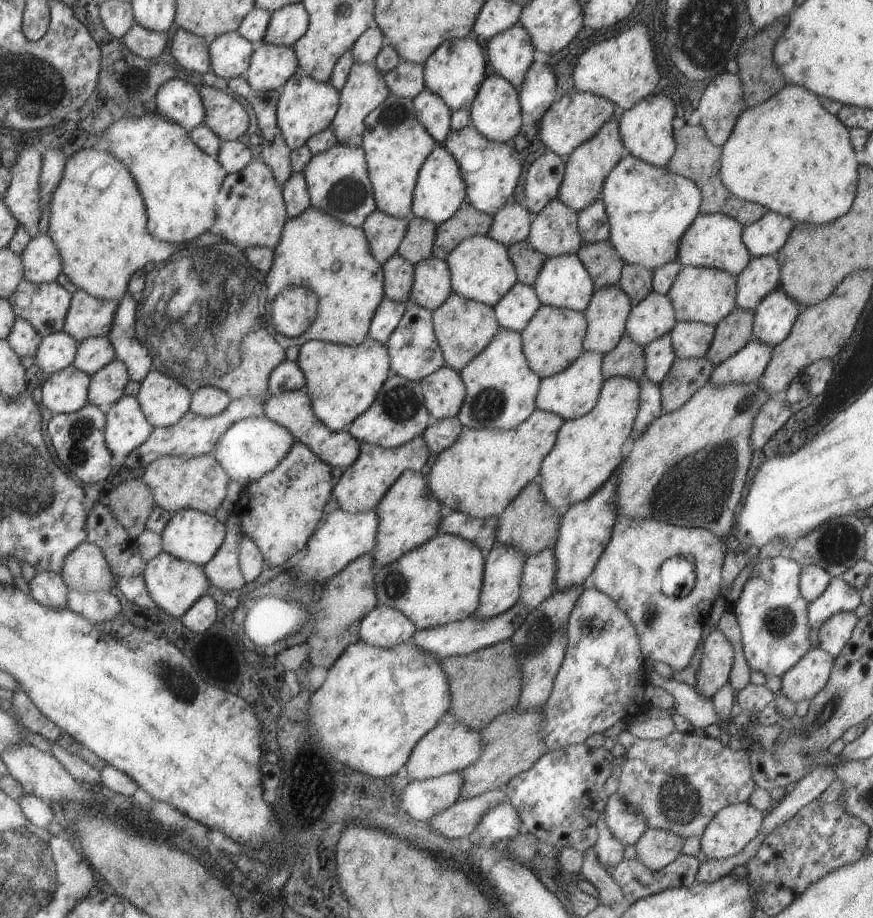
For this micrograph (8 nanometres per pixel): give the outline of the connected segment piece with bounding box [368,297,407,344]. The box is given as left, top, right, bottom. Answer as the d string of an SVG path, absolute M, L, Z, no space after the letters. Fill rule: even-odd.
M384 297L371 317L368 336L385 344L388 336L397 326L401 315L405 312L406 304L407 302L397 302Z

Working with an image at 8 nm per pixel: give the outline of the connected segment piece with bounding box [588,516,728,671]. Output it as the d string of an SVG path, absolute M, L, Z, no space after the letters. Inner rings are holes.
M617 516L611 538L593 567L589 585L607 595L633 623L638 634L640 651L646 662L664 662L673 671L687 666L695 652L701 627L715 615L722 588L722 564L726 556L725 542L710 530L701 527L676 527L657 519ZM671 557L687 558L693 565L695 580L692 589L682 597L667 596L661 592L658 570L660 564Z

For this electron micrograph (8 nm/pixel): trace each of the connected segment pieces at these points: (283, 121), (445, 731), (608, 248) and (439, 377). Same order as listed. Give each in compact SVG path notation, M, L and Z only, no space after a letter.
M301 71L293 73L279 90L276 123L290 149L300 147L310 136L330 126L339 108L340 94L329 81L319 82Z
M439 721L426 732L411 749L405 765L406 773L412 781L438 777L450 772L460 772L467 765L473 764L482 752L483 743L480 731L457 722Z
M609 239L582 243L576 255L591 276L595 289L618 284L624 262L616 254Z
M444 364L419 383L425 408L433 418L456 416L465 396L463 381L456 370Z

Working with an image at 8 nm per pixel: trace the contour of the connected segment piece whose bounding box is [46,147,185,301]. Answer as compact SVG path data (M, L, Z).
M88 147L77 150L65 159L61 182L49 203L47 236L53 241L62 260L62 272L77 289L104 301L119 301L128 292L128 280L137 270L169 258L184 244L158 241L147 232L146 210L139 189L125 168L109 151Z

